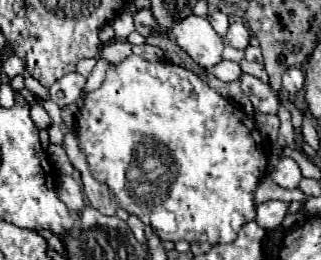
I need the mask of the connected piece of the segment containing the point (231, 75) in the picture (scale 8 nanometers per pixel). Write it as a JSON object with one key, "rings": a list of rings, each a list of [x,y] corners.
{"rings":[[[221,61],[221,65],[215,65],[213,69],[209,69],[209,73],[221,81],[235,81],[241,77],[241,67],[233,61]]]}

